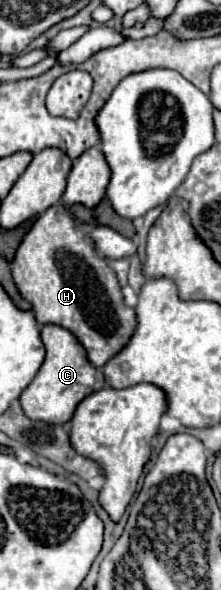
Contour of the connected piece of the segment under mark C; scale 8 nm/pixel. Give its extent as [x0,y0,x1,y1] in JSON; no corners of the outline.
[20,325,106,423]

